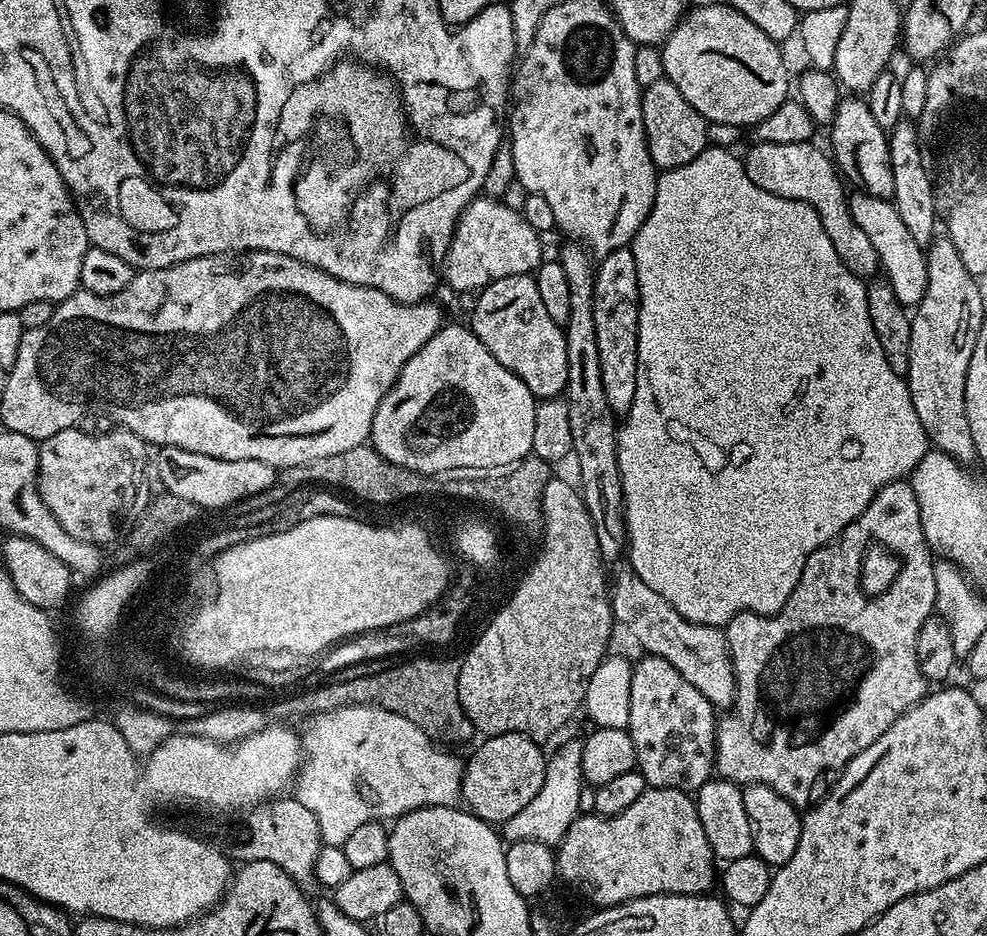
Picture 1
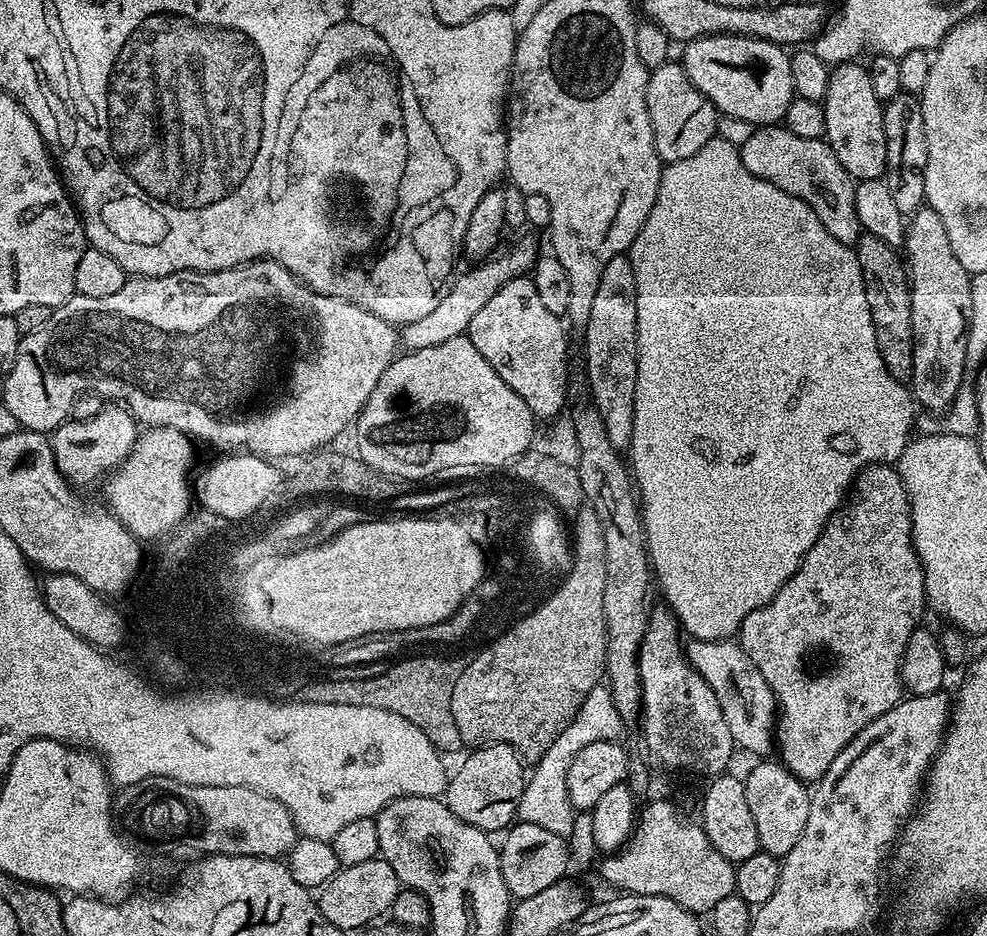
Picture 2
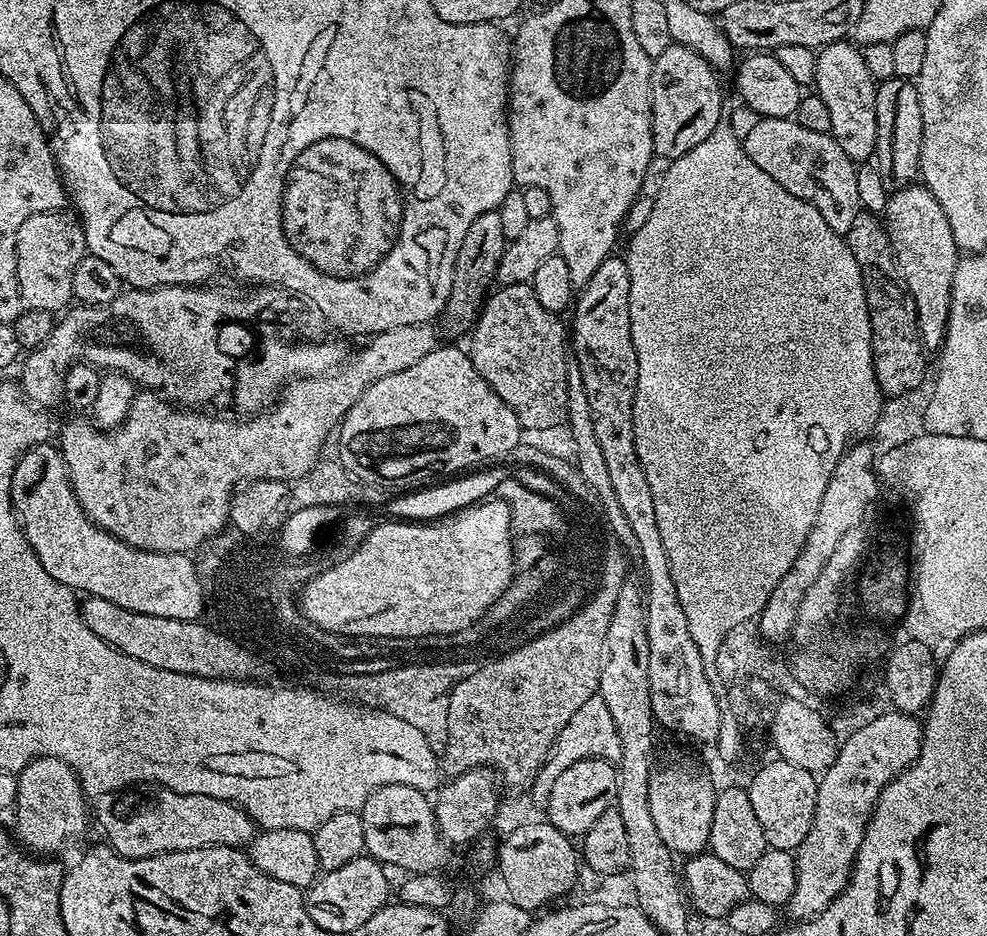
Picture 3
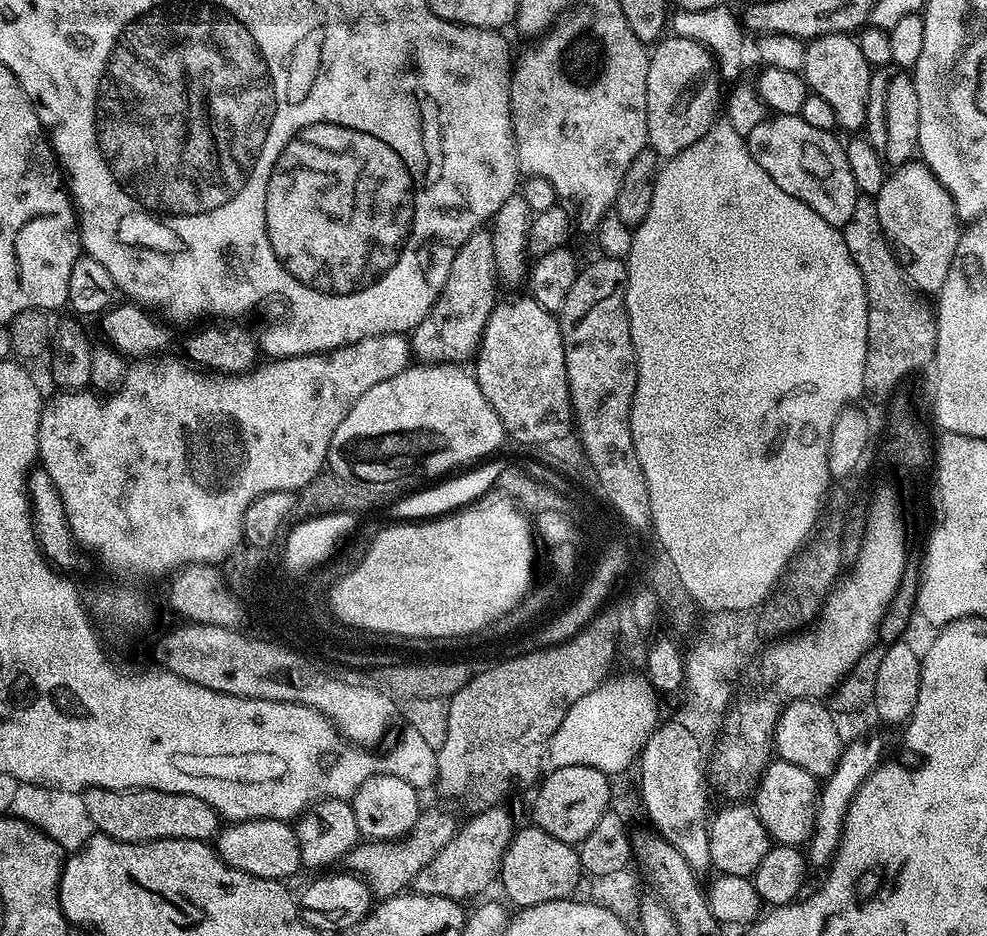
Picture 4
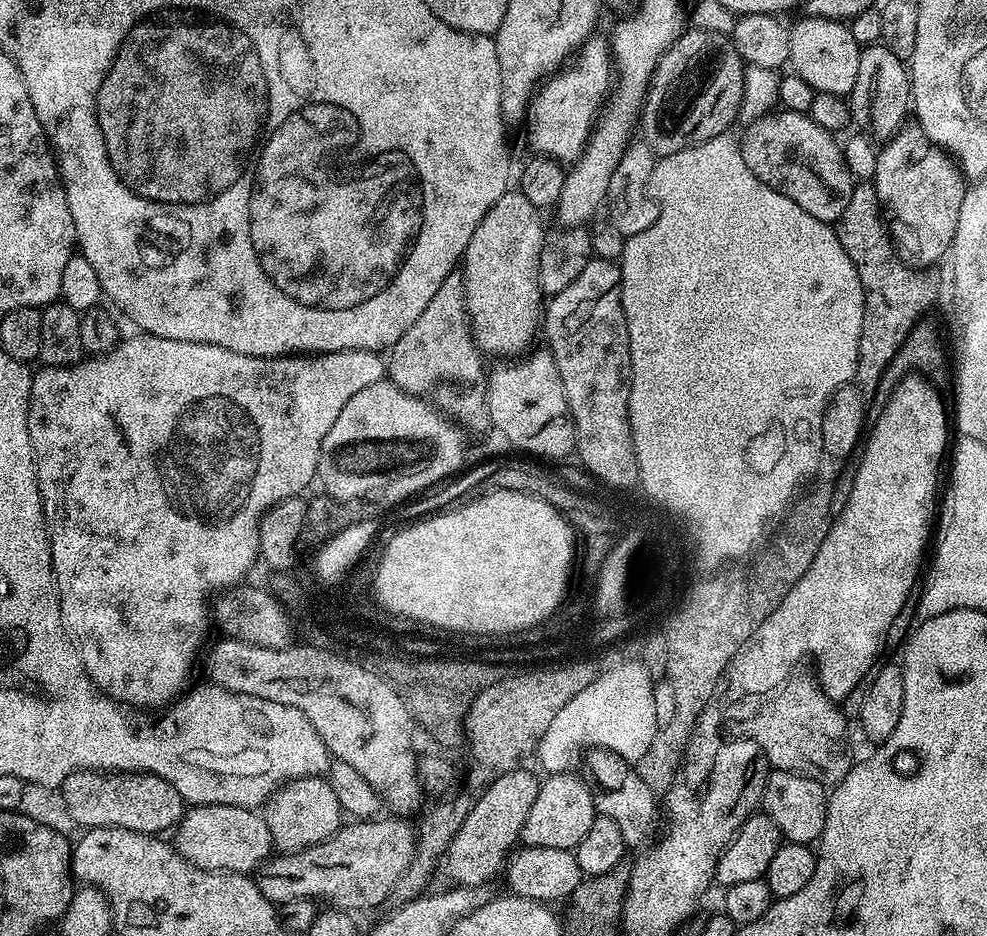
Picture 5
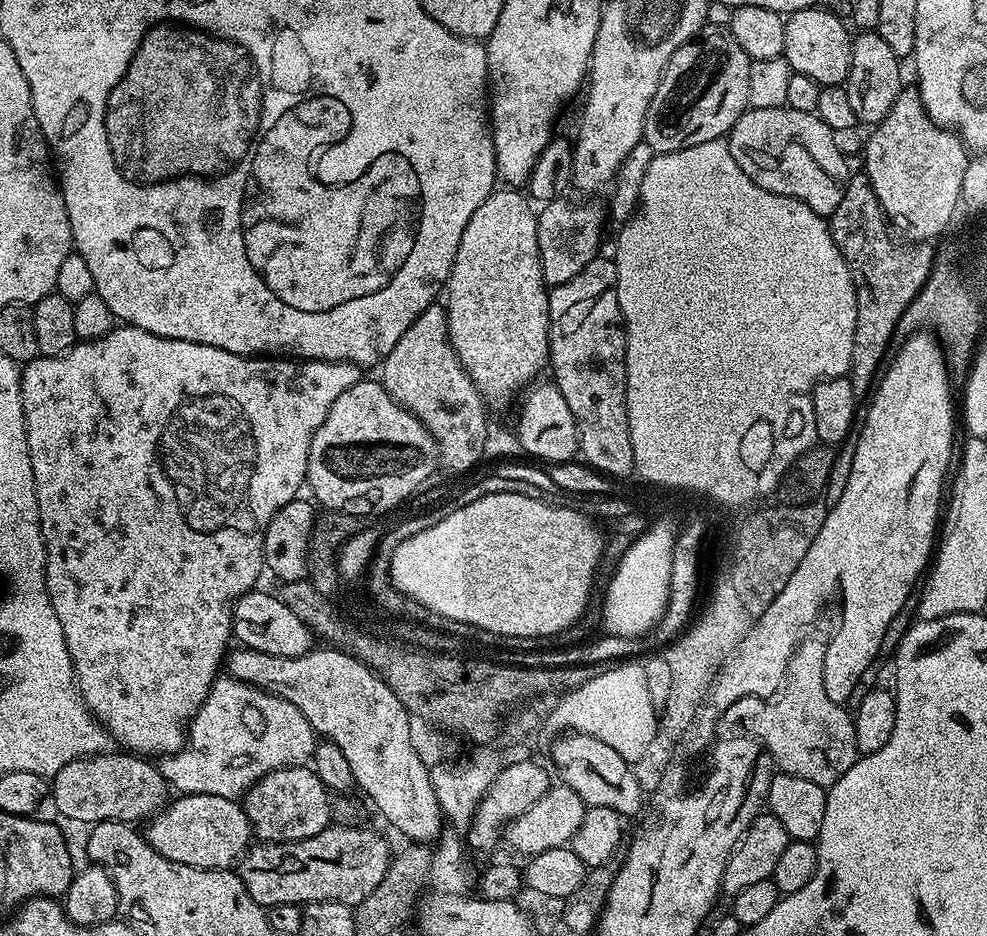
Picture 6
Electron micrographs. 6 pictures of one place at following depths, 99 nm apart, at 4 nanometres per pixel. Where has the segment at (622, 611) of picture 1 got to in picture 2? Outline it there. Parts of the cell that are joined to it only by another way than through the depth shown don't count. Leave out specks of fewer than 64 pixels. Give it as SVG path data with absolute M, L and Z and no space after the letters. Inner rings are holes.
M735 639L726 640L693 640L686 644L688 660L702 678L714 690L718 706L722 706L722 718L730 726L730 734L737 745L748 752L768 754L774 748L774 729L778 723L776 696L772 687L762 678L754 662L744 653Z

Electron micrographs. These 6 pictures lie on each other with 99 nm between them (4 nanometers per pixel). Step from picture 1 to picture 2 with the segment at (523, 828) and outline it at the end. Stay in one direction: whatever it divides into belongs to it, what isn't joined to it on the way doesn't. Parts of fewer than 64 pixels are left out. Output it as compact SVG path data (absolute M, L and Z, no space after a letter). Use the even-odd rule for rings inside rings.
M603 683L596 684L594 690L590 690L590 694L586 694L586 702L582 702L578 714L570 722L570 726L566 726L566 730L562 730L562 734L558 734L554 746L550 746L548 753L533 767L536 768L533 772L531 769L530 775L527 777L524 786L524 801L521 802L518 813L519 819L523 823L543 826L545 830L567 837L569 863L571 865L576 866L578 864L582 868L590 867L592 862L594 864L597 859L598 849L594 842L594 824L591 811L579 811L572 822L574 809L566 788L566 780L570 774L570 762L574 762L578 750L590 746L590 742L619 741L621 739L620 731L623 728L626 728L626 722L620 717L614 706L611 690Z

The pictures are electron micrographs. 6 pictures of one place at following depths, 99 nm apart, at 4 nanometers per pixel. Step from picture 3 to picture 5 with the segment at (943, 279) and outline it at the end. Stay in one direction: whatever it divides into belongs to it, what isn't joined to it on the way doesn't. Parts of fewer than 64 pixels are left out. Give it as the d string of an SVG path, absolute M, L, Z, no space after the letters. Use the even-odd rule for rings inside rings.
M901 127L877 151L874 183L901 262L909 268L928 270L931 264L939 265L946 246L954 238L954 230L958 230L958 210L962 210L966 182L960 170L929 143L920 127L908 127Z

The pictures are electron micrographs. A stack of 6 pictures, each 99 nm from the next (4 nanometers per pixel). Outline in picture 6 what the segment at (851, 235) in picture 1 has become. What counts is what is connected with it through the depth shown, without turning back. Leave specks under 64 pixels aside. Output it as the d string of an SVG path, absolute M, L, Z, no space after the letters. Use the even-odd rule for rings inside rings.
M787 106L782 108L749 108L734 122L732 131L726 137L730 154L734 154L734 162L742 166L744 173L762 190L770 190L770 194L778 194L786 198L794 198L820 216L828 218L834 210L838 210L838 202L842 202L842 194L846 194L846 186L850 179L848 164L836 145L837 137L832 129L822 122L815 112L803 112Z

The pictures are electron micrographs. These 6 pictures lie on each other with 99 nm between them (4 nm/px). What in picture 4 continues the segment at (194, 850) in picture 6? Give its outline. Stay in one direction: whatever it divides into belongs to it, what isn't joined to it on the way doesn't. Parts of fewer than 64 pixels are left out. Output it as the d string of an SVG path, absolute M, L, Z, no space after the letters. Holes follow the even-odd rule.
M238 820L219 829L214 847L231 868L254 874L267 880L287 881L296 871L301 871L300 843L293 825L283 820Z

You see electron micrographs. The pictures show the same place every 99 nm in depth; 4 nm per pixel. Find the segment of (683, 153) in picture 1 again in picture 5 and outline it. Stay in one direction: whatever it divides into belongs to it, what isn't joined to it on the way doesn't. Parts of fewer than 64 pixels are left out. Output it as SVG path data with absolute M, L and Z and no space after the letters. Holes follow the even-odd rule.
M685 30L681 32L679 38L660 55L660 61L658 61L656 68L652 72L651 80L648 81L648 92L644 95L644 107L642 109L642 128L644 124L642 140L653 148L657 157L662 157L669 156L670 154L678 154L678 150L686 150L698 142L706 142L715 136L725 135L725 133L731 129L728 127L730 127L732 123L734 125L737 123L740 114L745 67L744 60L738 54L738 50L733 46L731 39L729 39L727 35L709 32L707 30Z

